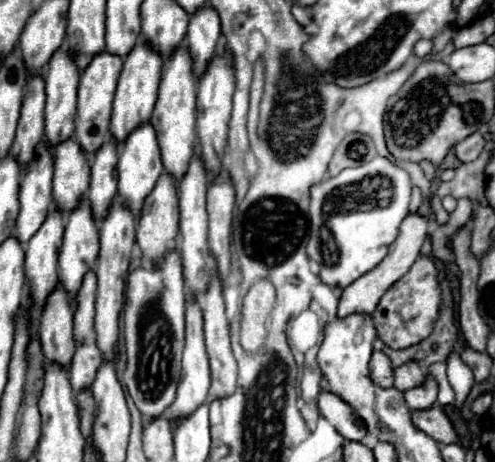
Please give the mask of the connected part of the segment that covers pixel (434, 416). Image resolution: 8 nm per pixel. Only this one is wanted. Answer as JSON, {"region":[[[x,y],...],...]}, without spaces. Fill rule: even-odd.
{"region":[[[434,406],[434,410],[424,410],[424,412],[414,410],[412,412],[412,422],[414,422],[416,428],[426,432],[428,436],[432,436],[440,444],[460,442],[458,434],[454,432],[452,422],[448,420],[448,416],[444,414],[444,410],[440,406]]]}

